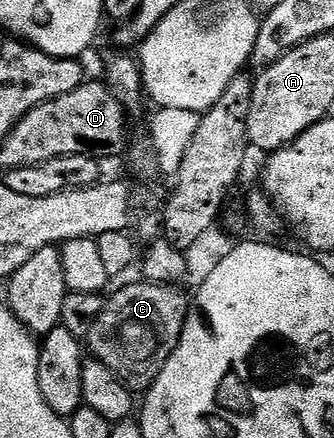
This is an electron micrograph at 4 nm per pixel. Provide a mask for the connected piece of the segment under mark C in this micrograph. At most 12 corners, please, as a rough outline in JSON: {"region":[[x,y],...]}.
{"region":[[136,282],[106,298],[87,347],[147,389],[179,345],[191,299]]}

